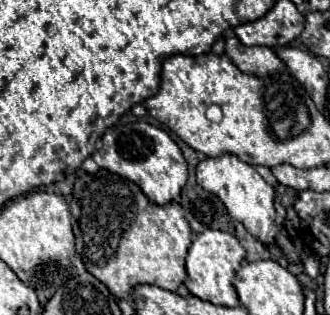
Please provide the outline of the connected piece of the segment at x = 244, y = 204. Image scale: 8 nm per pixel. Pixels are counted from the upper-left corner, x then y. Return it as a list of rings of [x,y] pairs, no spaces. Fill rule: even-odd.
[[[225,153],[221,157],[207,157],[203,161],[197,163],[197,183],[205,189],[215,193],[227,207],[229,215],[237,221],[241,221],[249,233],[253,233],[253,237],[257,237],[261,243],[269,243],[277,237],[279,227],[275,223],[275,191],[273,187],[257,173],[257,169],[249,163],[243,163],[239,157]]]

